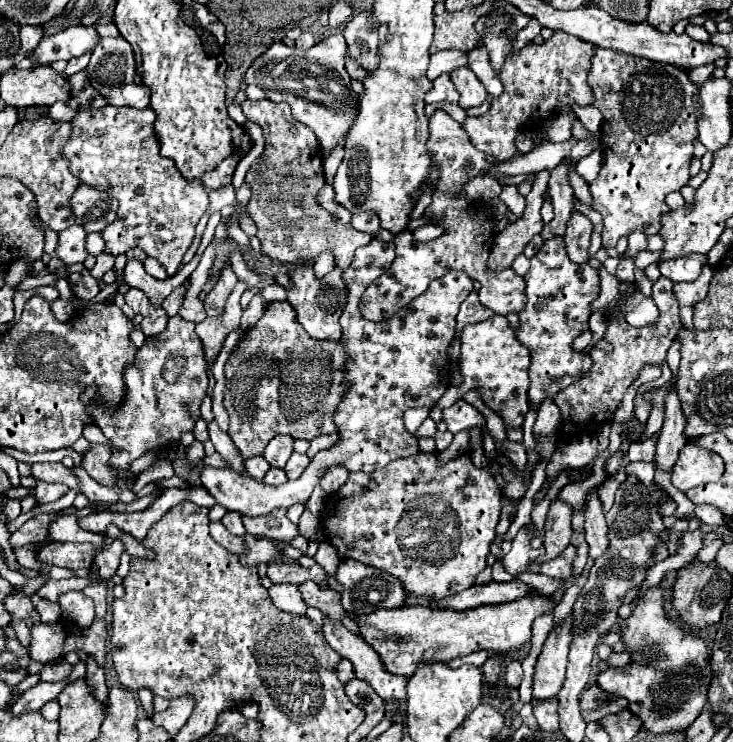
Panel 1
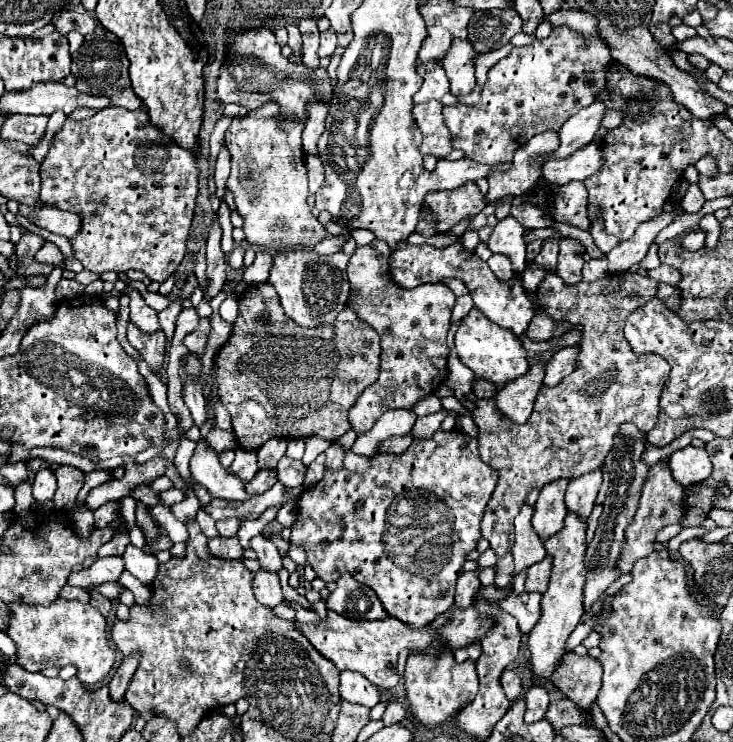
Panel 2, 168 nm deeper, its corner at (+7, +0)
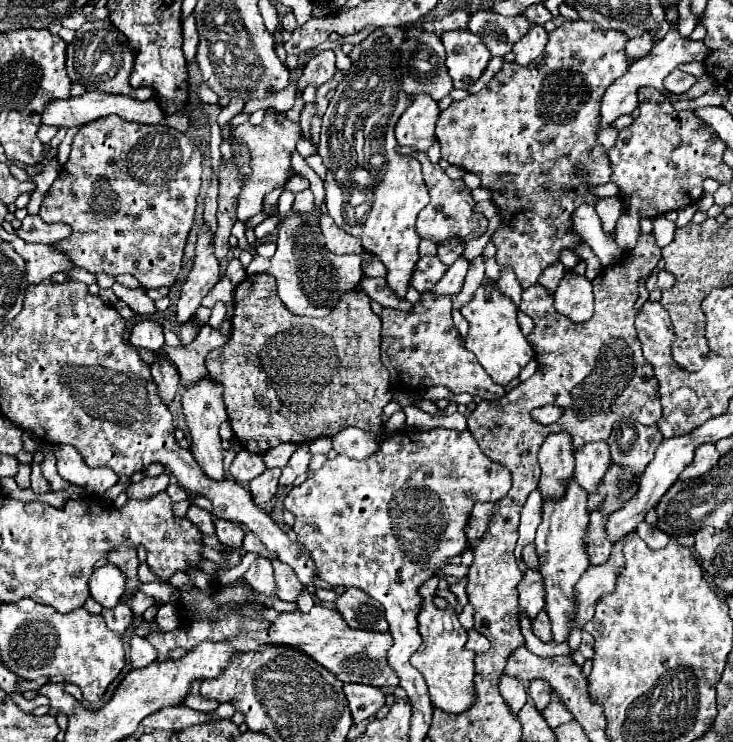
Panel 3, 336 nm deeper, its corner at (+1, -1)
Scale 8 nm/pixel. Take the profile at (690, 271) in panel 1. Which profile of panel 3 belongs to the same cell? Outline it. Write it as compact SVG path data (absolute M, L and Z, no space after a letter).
M659 271L657 275L651 275L647 279L647 289L669 289L671 285L675 285L675 277L669 271Z

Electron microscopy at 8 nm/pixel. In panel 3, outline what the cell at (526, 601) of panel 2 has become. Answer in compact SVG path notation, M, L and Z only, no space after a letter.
M545 609L537 613L537 617L533 619L533 633L545 643L551 641L551 623L549 623L549 615L545 613Z

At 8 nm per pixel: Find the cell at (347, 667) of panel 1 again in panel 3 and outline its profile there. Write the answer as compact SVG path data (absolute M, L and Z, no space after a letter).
M345 683L343 691L353 715L353 723L361 723L373 717L381 707L385 707L385 691L373 685L353 685Z

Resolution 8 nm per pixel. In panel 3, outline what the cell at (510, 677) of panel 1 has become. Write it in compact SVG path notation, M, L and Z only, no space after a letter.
M503 675L499 689L501 689L501 695L513 713L517 713L527 703L527 687L523 681L509 677L509 675Z

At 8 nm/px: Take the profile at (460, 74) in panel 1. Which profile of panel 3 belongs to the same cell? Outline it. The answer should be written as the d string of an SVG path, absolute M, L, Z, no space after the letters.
M467 29L447 31L441 37L447 51L447 69L455 89L469 89L483 75L491 53L483 41Z

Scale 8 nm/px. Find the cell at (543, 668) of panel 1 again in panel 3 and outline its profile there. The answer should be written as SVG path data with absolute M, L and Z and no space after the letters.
M573 479L567 485L567 493L559 501L543 503L543 521L537 527L537 555L539 569L545 579L545 609L553 627L553 641L563 643L569 637L573 625L573 611L577 607L575 601L575 585L589 567L589 557L585 553L585 533L589 527L589 509L587 509L589 493L585 493Z

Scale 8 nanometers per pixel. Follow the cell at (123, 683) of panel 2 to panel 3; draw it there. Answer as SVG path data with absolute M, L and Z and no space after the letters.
M133 633L130 640L129 665L131 665L131 669L147 667L155 659L157 659L157 651L153 649L153 645L149 641L145 641L143 637L139 637L137 633Z

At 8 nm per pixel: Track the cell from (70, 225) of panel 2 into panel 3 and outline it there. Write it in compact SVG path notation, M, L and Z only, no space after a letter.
M27 215L17 229L17 235L27 243L57 243L71 235L73 229L65 223L45 223L39 215Z

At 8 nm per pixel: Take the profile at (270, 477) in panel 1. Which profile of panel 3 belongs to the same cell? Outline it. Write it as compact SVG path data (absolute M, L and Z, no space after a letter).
M267 469L265 473L257 475L249 483L249 491L251 491L251 497L253 497L255 505L265 507L265 503L269 503L275 497L279 475L281 475L281 469Z

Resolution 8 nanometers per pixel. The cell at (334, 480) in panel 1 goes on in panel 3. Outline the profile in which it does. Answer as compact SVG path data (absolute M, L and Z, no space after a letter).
M349 427L333 435L333 449L349 459L371 457L373 453L377 453L377 445L381 445L379 433L365 433L357 427Z

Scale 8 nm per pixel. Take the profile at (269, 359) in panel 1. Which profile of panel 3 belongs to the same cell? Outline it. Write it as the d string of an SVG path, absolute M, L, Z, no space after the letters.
M259 273L259 275L247 275L245 281L241 285L237 285L235 289L235 315L233 315L233 335L231 339L221 347L221 349L213 349L207 355L207 369L211 377L217 377L217 381L223 383L225 387L225 407L227 407L227 415L235 433L235 439L251 453L265 453L273 447L277 447L279 443L309 443L317 437L333 437L337 435L341 429L345 427L359 427L363 431L383 431L383 421L381 421L381 413L383 407L391 401L391 391L389 391L389 371L383 367L381 359L379 359L379 347L381 347L381 319L371 311L369 307L369 297L357 291L349 291L341 297L341 301L337 303L337 307L333 309L331 315L323 317L323 319L313 319L313 317L297 317L293 313L289 313L285 309L285 305L281 303L281 299L277 297L277 283L273 281L273 277L269 277L267 273Z

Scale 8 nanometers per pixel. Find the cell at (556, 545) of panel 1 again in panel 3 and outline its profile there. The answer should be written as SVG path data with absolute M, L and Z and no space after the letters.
M553 433L545 439L539 449L541 479L539 491L543 499L553 499L565 495L565 485L573 477L573 447L567 433Z

